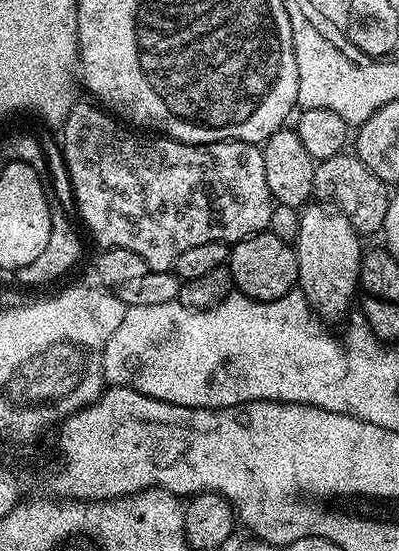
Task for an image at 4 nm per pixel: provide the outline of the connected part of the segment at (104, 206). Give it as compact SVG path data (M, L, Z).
M72 103L67 116L63 119L63 160L67 163L67 176L71 179L71 188L75 191L75 204L87 223L87 228L100 240L103 248L120 248L133 250L133 254L141 254L148 269L153 272L170 272L174 269L177 258L185 254L185 250L192 246L201 246L205 242L221 242L228 246L264 231L269 222L269 214L273 207L269 182L265 182L265 158L260 145L241 142L240 140L222 140L208 144L186 144L180 140L170 138L155 138L159 140L146 140L143 136L134 136L130 127L124 126L114 115L108 114L102 107L91 104Z

